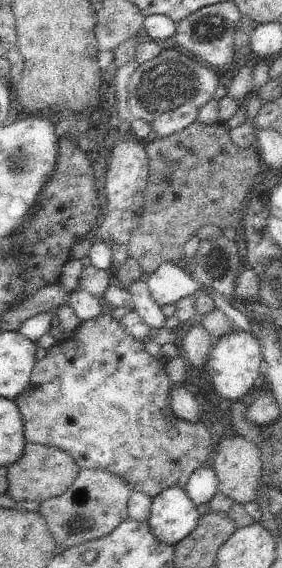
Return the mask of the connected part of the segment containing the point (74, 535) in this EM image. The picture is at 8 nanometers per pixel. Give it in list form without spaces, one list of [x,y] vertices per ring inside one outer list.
[[[80,470],[67,492],[64,492],[61,496],[43,501],[37,508],[37,512],[45,519],[47,528],[58,544],[58,549],[65,550],[107,536],[122,522],[125,522],[128,518],[128,500],[131,493],[128,484],[121,477],[111,474],[108,470]]]

